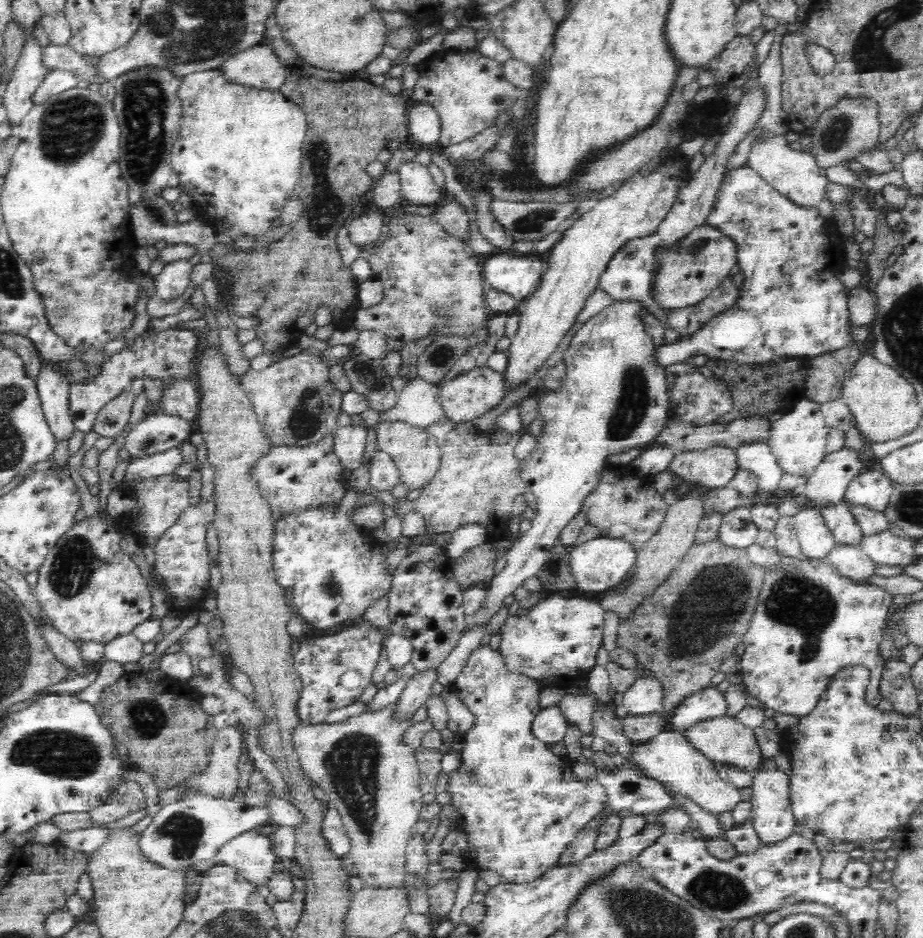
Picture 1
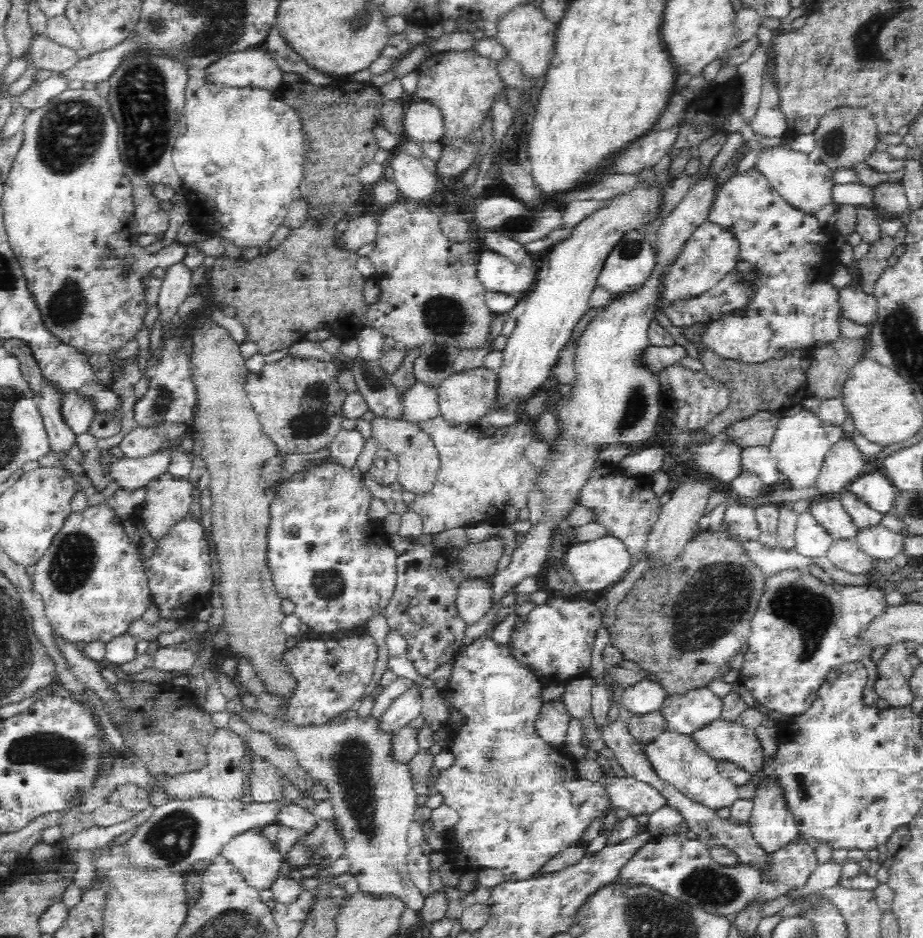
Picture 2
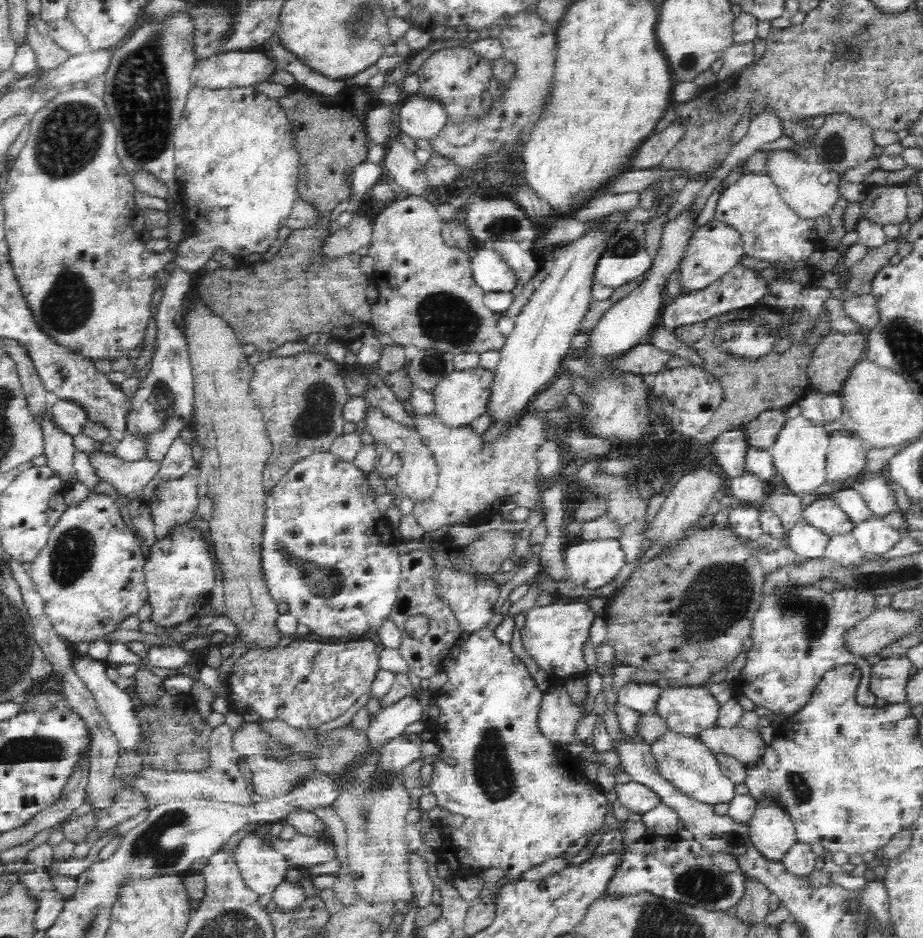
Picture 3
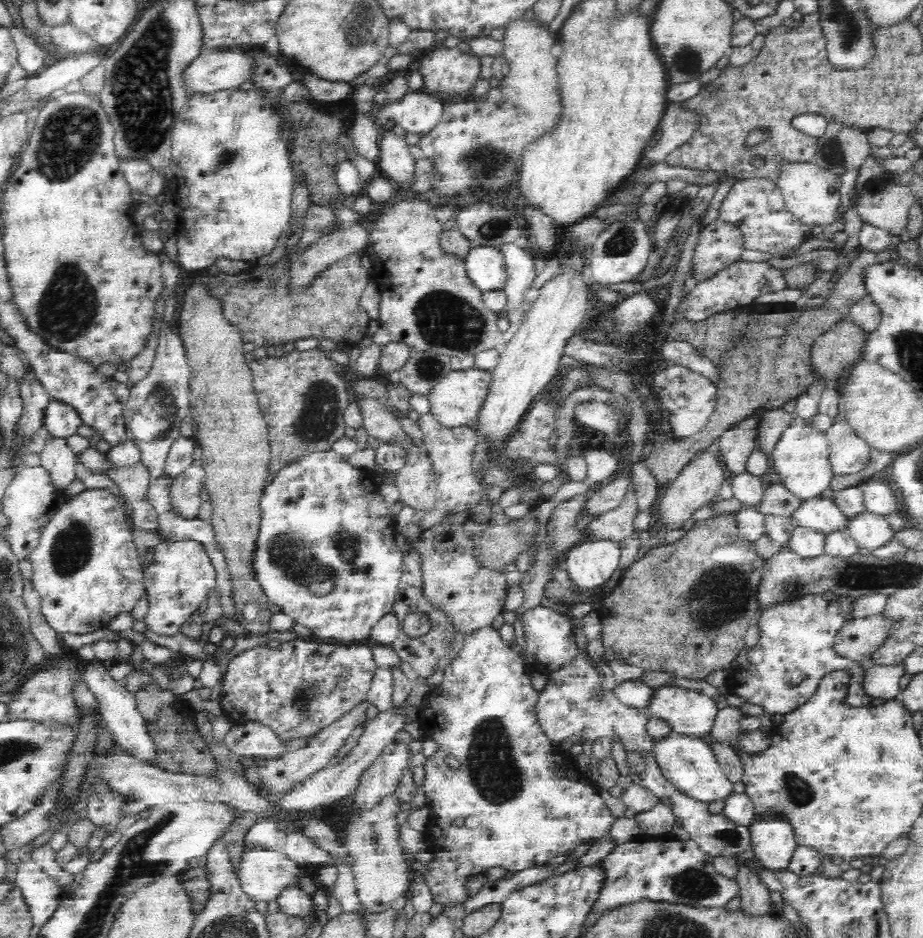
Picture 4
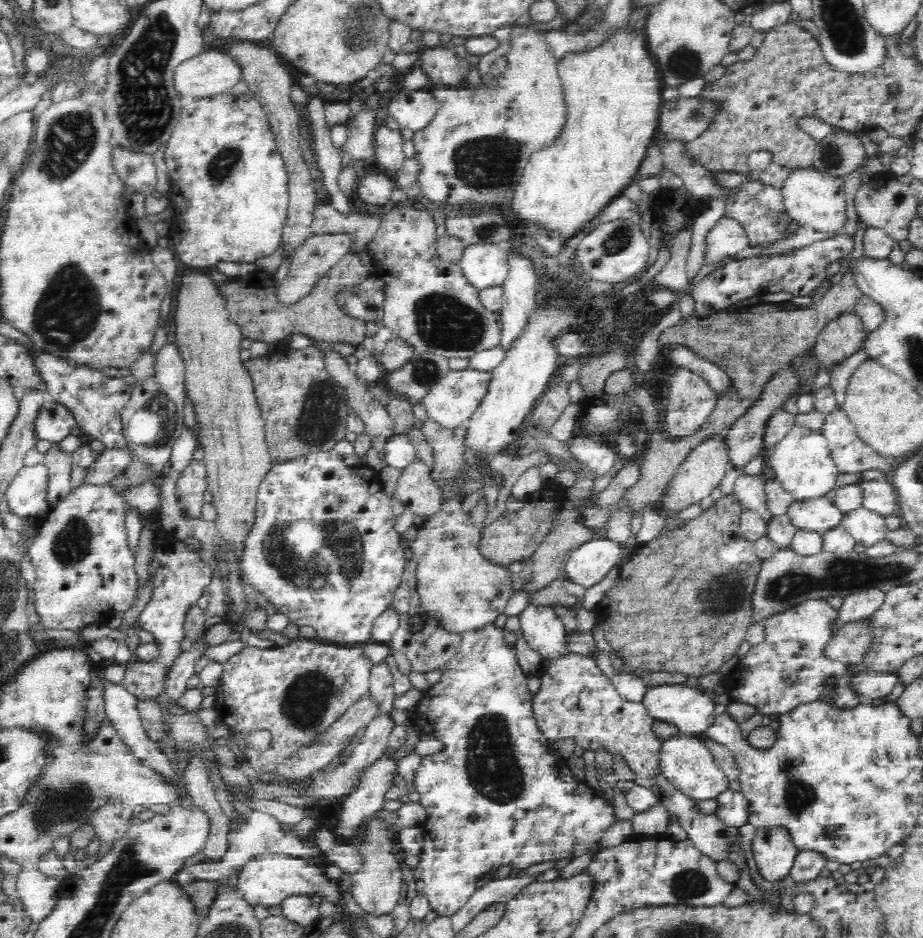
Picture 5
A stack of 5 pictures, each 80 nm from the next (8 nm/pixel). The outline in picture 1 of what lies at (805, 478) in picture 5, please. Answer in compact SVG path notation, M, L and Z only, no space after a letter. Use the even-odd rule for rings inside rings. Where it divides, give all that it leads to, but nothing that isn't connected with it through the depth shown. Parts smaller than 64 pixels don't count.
M802 398L772 418L767 443L784 473L804 475L808 478L826 456L829 428L820 406L816 401Z

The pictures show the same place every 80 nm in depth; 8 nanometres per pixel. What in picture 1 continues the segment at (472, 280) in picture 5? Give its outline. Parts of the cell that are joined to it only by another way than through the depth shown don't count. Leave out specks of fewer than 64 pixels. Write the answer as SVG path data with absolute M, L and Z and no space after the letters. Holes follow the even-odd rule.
M495 252L482 258L483 280L487 287L494 288L512 296L519 304L531 296L531 294L540 286L541 280L547 266L541 260L539 255L522 255Z

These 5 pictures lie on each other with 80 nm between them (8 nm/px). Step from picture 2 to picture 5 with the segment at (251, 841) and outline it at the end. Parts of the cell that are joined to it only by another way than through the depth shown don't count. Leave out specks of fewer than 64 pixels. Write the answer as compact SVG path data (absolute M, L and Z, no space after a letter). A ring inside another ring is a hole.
M266 852L260 856L252 857L246 864L242 865L238 873L237 889L244 895L244 899L253 906L261 904L267 909L278 906L284 898L294 893L302 893L310 897L312 894L318 894L331 901L337 908L341 901L337 881L326 877L326 873L317 862L308 862L307 860L298 860L285 855Z

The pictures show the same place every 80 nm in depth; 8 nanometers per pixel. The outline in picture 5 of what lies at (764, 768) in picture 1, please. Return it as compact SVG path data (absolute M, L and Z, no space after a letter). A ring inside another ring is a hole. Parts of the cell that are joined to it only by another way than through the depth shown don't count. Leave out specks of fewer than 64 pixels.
M766 825L756 829L752 840L752 853L758 873L777 884L791 871L799 851L784 825Z

